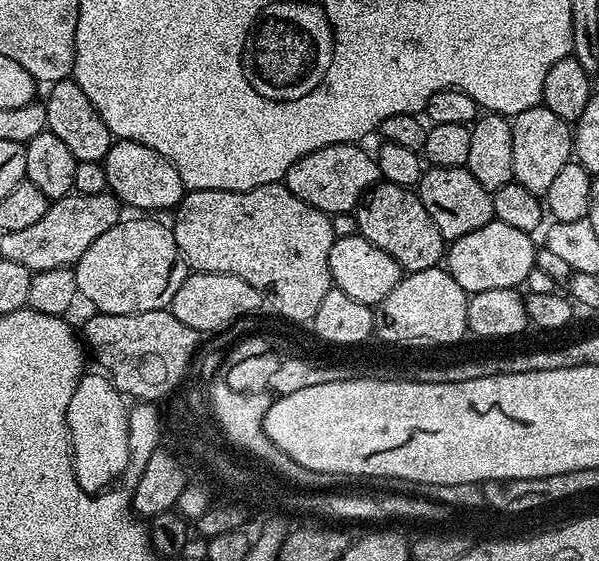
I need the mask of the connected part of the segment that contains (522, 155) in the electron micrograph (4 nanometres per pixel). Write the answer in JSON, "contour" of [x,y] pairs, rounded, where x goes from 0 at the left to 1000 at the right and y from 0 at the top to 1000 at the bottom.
{"contour":[[[910,191],[870,196],[870,203],[851,209],[853,230],[856,232],[856,310],[858,326],[876,332],[890,348],[905,351],[923,324],[923,316],[957,285],[957,228],[948,216],[930,210],[923,196]]]}

